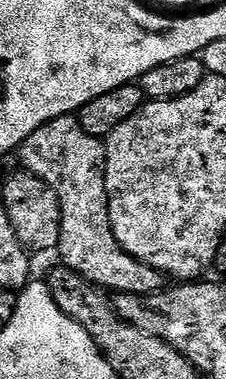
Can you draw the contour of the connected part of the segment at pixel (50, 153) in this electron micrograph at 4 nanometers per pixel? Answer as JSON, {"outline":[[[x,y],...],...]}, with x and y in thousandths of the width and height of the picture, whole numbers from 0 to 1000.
{"outline":[[[332,303],[239,311],[186,332],[168,332],[168,343],[150,343],[150,354],[133,354],[133,364],[106,369],[80,393],[84,412],[93,427],[106,430],[93,435],[119,451],[146,454],[155,464],[199,475],[257,512],[265,536],[257,668],[265,665],[270,681],[283,683],[270,686],[279,704],[341,718],[389,747],[496,776],[553,770],[558,776],[664,781],[730,757],[726,720],[646,702],[611,681],[580,675],[504,628],[504,607],[478,562],[478,515],[460,488],[460,385],[447,361],[381,354],[381,343],[363,343],[350,314]]]}

